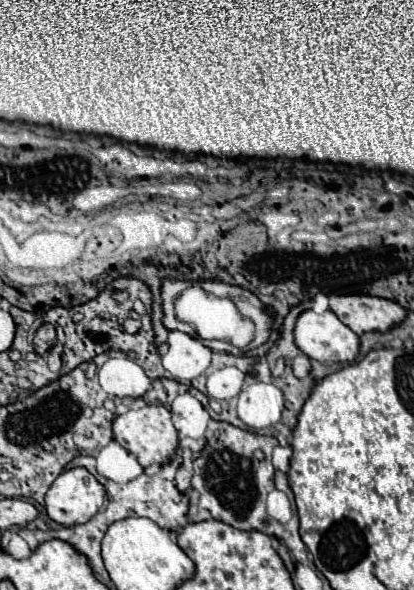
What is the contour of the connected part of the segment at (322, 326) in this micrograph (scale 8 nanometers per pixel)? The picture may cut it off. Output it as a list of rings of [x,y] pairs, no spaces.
[[[304,311],[294,329],[296,345],[302,353],[306,353],[310,359],[316,359],[320,363],[352,363],[356,355],[360,353],[360,337],[352,333],[334,313],[318,315],[314,311]]]

